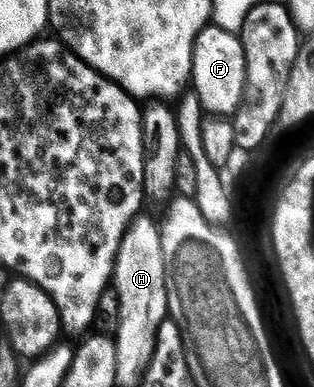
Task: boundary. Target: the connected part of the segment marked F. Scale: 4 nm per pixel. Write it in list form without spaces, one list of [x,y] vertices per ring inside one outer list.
[[[208,24],[199,33],[199,38],[195,42],[195,59],[193,60],[191,77],[193,79],[193,91],[200,98],[200,104],[208,115],[231,116],[235,109],[238,111],[244,105],[248,84],[247,57],[245,56],[242,37],[239,34],[225,32],[220,26]]]

